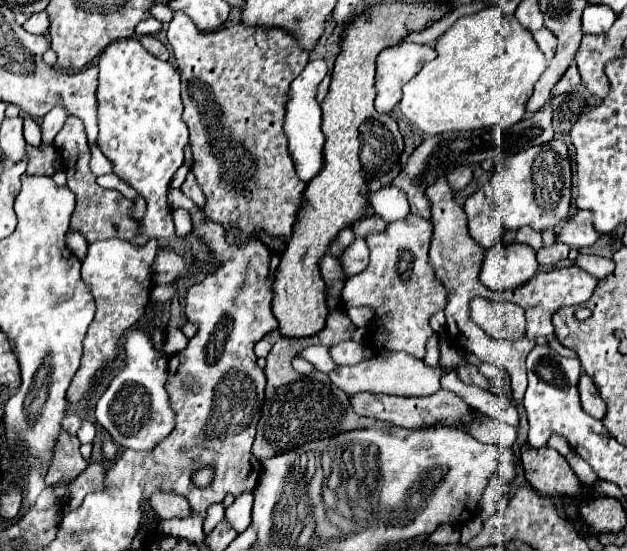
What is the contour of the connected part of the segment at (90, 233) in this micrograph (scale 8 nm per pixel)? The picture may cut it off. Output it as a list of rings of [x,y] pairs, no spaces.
[[[77,116],[67,118],[61,132],[55,136],[55,148],[61,154],[63,170],[67,172],[67,188],[71,188],[77,194],[77,210],[71,218],[71,230],[83,234],[89,244],[97,240],[107,240],[107,238],[133,240],[135,236],[139,236],[139,220],[131,216],[133,202],[115,190],[107,190],[95,184],[95,176],[89,170],[91,150],[87,146],[83,122]]]

